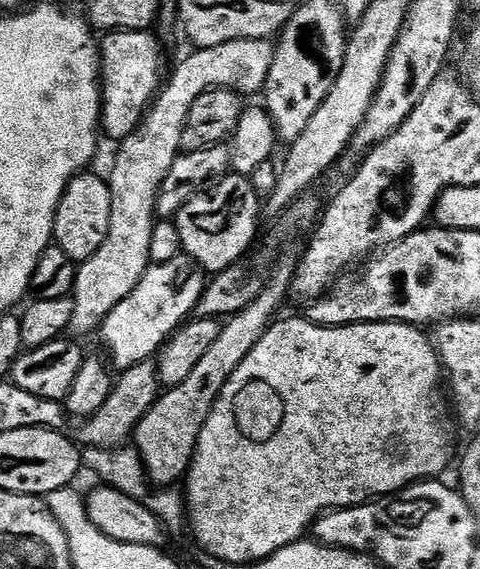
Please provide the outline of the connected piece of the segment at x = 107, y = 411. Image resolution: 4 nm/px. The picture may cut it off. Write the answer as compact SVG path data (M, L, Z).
M154 360L142 361L118 374L117 384L112 388L109 399L93 416L86 418L79 429L77 441L87 449L117 449L126 446L132 440L135 428L141 419L153 407L159 397L159 367Z

